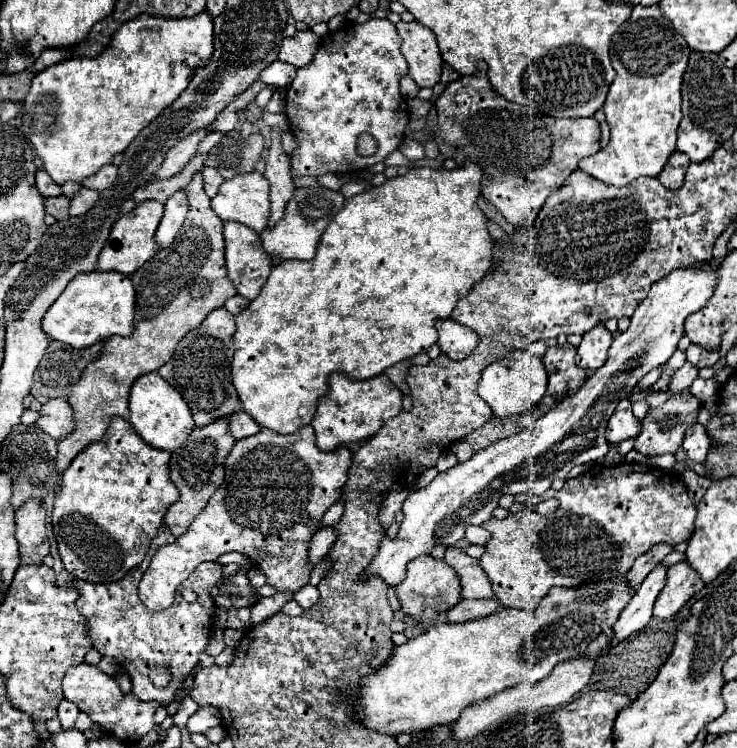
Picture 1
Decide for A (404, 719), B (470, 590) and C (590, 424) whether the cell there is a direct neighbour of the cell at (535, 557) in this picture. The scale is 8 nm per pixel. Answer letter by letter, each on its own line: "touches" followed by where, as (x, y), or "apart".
A: touches (563, 586)
B: touches (488, 577)
C: touches (541, 493)

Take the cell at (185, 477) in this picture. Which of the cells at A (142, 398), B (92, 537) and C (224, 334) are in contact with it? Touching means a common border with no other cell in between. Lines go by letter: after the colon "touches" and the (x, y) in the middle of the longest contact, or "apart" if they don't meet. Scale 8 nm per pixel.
A: touches (184, 440)
B: touches (174, 485)
C: touches (211, 421)

